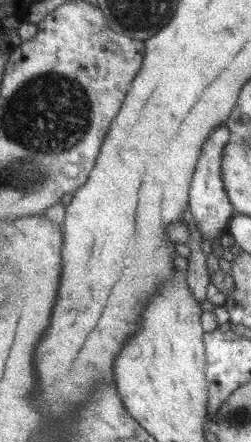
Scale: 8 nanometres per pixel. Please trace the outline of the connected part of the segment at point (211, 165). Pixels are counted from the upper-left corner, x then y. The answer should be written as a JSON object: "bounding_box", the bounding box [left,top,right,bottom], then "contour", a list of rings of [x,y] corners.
{"bounding_box":[189,124,235,240],"contour":[[[226,124],[213,130],[208,137],[207,143],[203,146],[191,185],[189,190],[189,206],[194,217],[197,230],[200,231],[203,240],[216,240],[218,236],[224,234],[224,228],[235,215],[235,209],[232,207],[228,198],[224,183],[221,177],[221,158],[222,150],[225,144],[234,137]]]}

